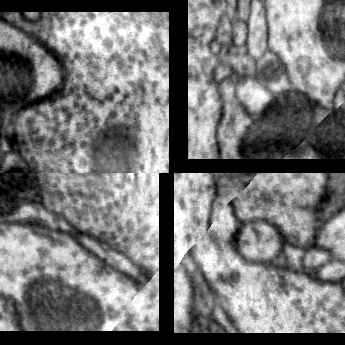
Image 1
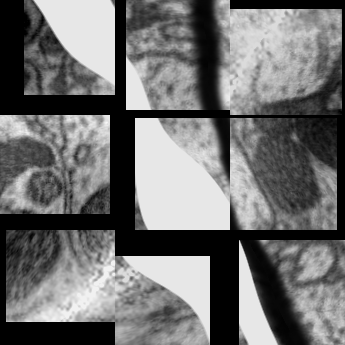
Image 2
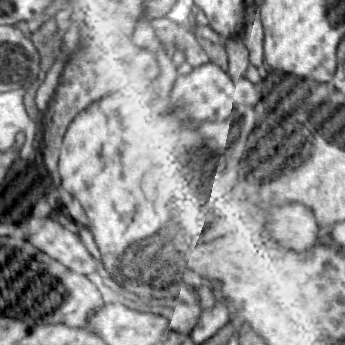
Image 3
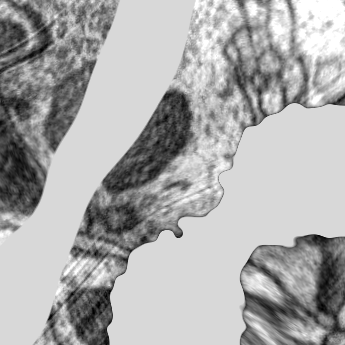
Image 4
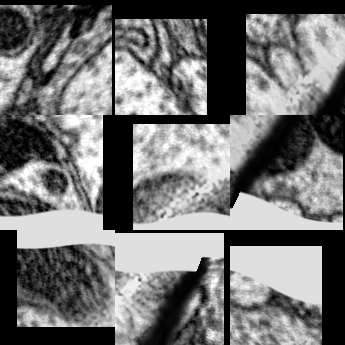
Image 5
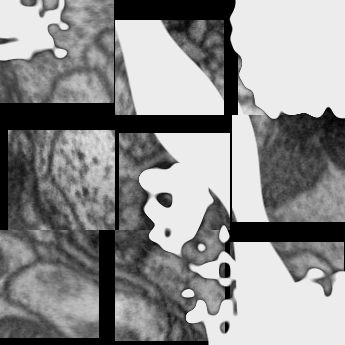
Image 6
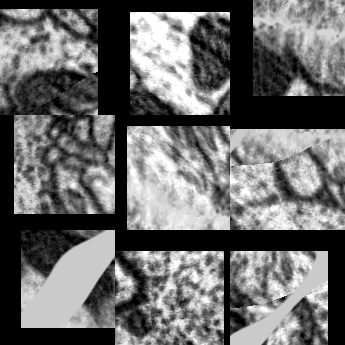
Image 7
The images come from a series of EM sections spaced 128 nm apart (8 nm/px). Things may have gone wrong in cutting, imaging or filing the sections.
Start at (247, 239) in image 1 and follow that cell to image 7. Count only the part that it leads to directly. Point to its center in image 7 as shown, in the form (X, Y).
(302, 176)

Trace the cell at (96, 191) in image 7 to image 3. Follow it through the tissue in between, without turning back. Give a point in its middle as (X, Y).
(164, 221)

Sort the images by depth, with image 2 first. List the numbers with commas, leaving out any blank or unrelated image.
2, 5, 3, 6, 7, 1, 4

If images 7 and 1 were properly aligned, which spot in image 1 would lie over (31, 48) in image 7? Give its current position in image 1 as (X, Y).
(43, 264)

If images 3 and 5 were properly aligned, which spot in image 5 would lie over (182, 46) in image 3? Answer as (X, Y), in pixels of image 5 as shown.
(182, 32)

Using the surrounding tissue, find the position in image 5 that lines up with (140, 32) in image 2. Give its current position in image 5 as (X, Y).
(101, 27)

